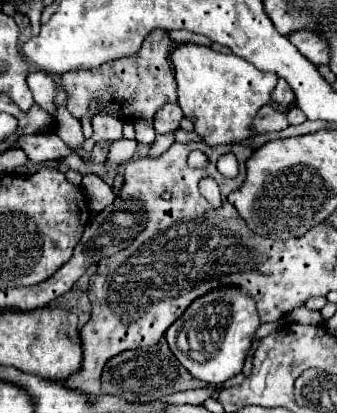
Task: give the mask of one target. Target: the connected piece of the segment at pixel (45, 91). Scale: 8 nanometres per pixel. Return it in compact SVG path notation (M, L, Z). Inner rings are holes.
M34 70L28 74L28 86L34 94L36 104L46 110L50 116L56 116L56 104L54 104L54 96L56 96L56 82L52 74L44 74L44 70Z

